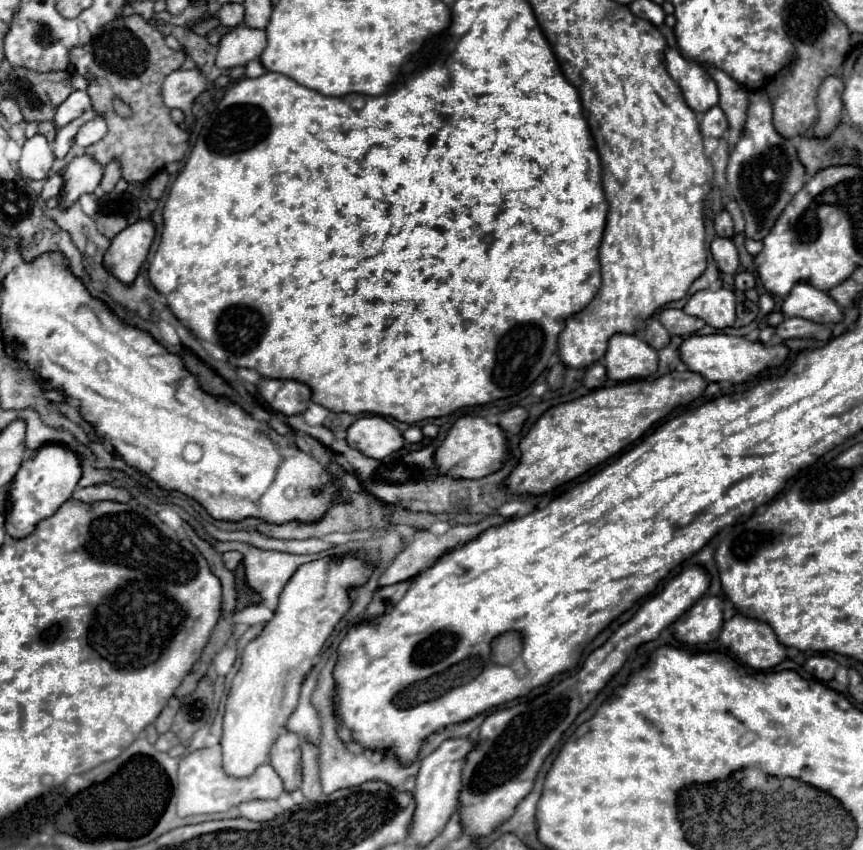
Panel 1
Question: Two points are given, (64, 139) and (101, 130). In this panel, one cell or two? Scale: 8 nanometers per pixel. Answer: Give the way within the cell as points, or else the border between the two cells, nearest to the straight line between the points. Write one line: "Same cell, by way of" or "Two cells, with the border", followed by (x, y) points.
Two cells, with the border (74, 146), (74, 139), (79, 128), (98, 115)

